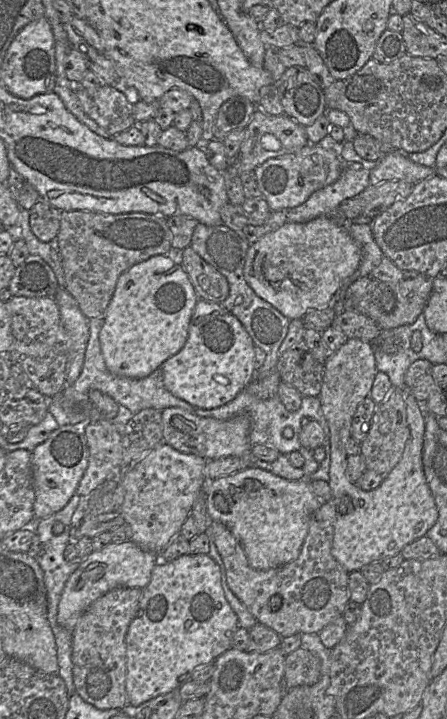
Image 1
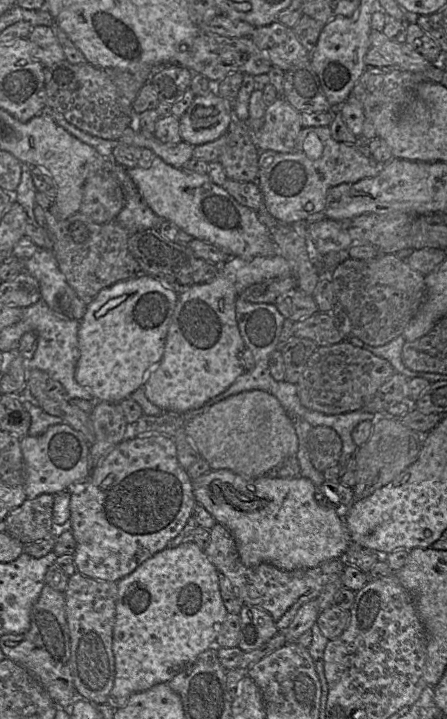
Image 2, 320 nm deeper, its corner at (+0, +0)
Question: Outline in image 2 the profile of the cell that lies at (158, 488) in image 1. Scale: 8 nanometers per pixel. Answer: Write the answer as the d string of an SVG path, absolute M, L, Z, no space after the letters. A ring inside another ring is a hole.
M164 435L127 437L115 446L89 477L67 489L71 494L68 529L76 540L77 571L84 576L118 582L133 573L147 559L167 548L193 516L196 499L193 482L177 458L173 438Z

